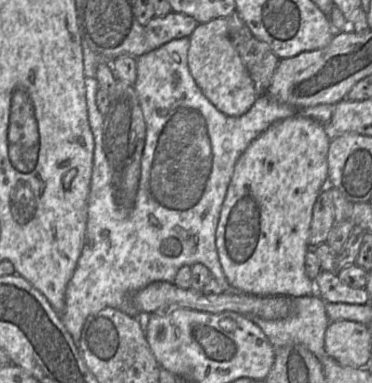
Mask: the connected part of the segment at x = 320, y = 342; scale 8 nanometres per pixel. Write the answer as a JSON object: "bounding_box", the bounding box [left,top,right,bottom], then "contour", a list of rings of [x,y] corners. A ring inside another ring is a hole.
{"bounding_box":[249,295,330,362],"contour":[[[316,295],[292,297],[292,312],[284,319],[280,320],[265,320],[260,317],[249,317],[253,323],[259,326],[272,346],[275,352],[289,345],[302,344],[307,347],[321,362],[323,356],[328,356],[325,347],[325,333],[330,320],[325,310],[325,301]]]}

